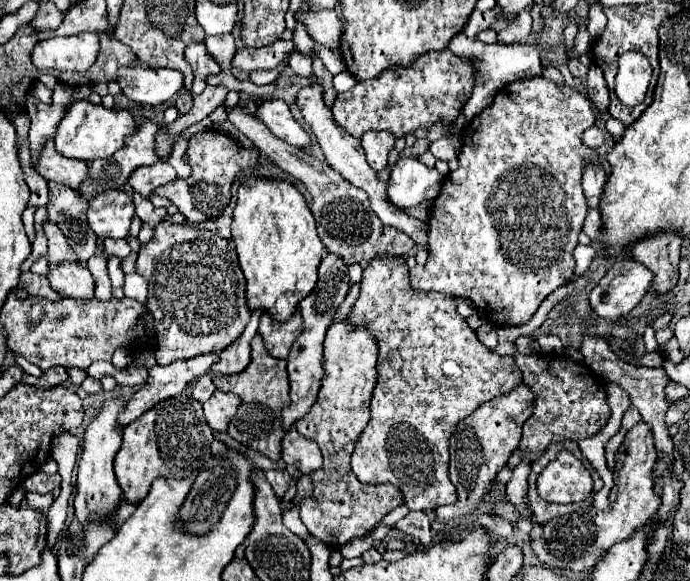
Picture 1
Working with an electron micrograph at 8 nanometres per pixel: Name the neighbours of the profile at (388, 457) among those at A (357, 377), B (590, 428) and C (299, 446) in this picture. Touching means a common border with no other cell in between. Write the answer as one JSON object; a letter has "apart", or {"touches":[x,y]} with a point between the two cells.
{"A":{"touches":[370,416]},"B":{"touches":[518,368]},"C":"apart"}

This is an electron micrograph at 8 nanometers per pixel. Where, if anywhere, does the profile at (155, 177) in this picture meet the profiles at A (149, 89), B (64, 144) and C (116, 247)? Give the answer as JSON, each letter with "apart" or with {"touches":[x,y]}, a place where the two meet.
{"A":"apart","B":"apart","C":"apart"}

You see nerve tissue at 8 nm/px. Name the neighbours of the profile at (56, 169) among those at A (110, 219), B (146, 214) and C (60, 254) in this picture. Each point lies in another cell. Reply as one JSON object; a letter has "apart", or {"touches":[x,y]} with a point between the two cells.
{"A":"apart","B":"apart","C":"apart"}

